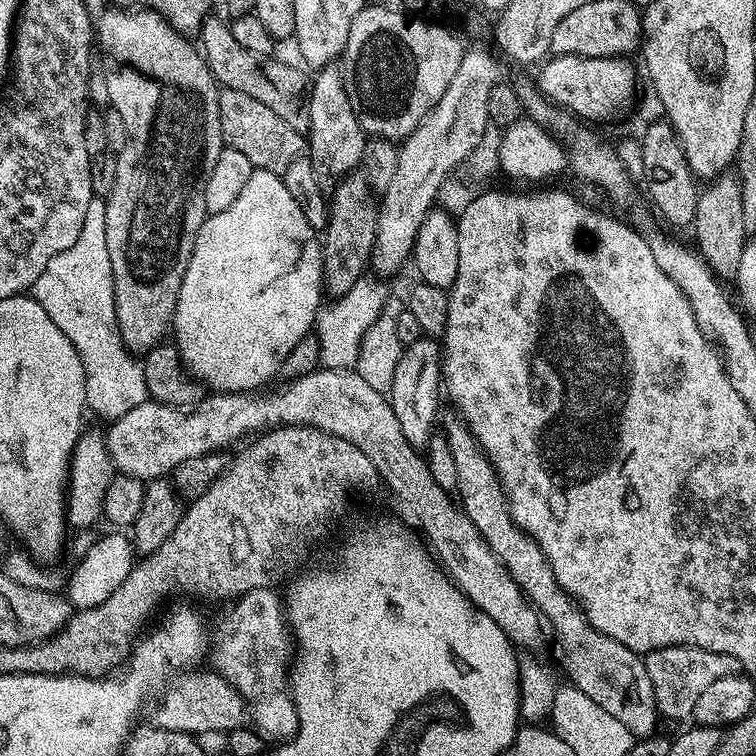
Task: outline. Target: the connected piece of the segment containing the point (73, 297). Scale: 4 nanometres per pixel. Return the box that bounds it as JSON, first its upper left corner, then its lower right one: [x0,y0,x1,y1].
[30,198,149,422]

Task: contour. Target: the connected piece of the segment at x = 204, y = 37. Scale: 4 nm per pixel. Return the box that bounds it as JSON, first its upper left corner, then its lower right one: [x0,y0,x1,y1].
[198,14,310,134]

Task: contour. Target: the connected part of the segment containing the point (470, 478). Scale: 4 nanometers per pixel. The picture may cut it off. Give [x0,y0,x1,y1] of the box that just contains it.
[442,418,658,738]

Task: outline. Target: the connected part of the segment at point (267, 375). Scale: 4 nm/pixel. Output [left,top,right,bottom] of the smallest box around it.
[171,169,324,392]

